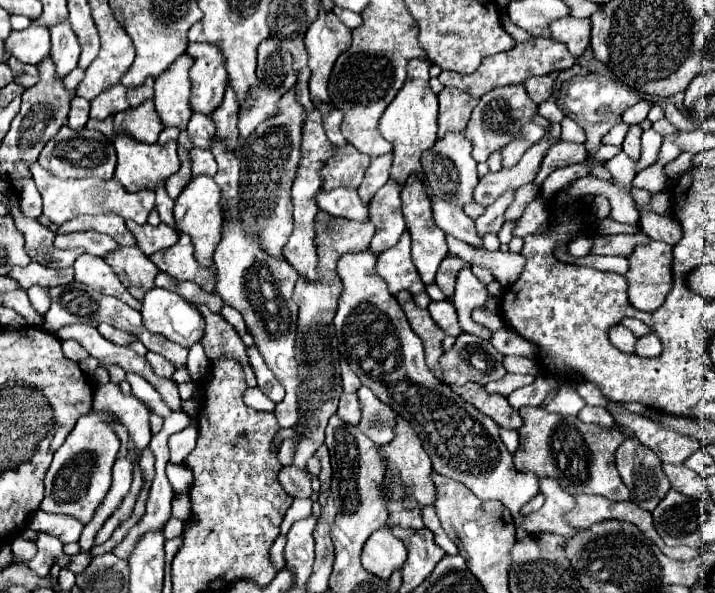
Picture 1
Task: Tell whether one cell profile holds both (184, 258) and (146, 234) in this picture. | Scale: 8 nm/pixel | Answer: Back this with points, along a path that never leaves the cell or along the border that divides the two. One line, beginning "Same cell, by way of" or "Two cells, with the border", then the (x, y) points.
Two cells, with the border (150, 258), (154, 253), (169, 249), (170, 247), (172, 247), (172, 245), (175, 245), (179, 241), (180, 234)

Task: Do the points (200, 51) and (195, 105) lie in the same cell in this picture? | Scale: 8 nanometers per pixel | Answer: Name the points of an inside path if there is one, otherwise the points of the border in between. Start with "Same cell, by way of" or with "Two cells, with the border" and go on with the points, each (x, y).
Same cell, by way of (215, 62), (206, 81), (199, 102)

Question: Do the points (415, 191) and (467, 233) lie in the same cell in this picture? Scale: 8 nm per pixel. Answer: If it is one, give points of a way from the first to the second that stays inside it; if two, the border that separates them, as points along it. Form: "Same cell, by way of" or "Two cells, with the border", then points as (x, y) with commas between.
Two cells, with the border (431, 196), (434, 221), (436, 222), (436, 225), (438, 225), (438, 227), (440, 227), (440, 229), (444, 231), (444, 233), (447, 233), (447, 236)

